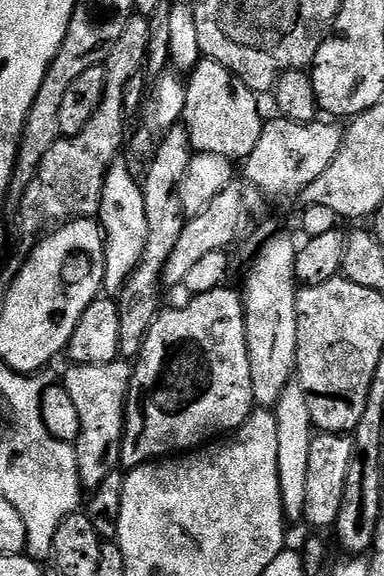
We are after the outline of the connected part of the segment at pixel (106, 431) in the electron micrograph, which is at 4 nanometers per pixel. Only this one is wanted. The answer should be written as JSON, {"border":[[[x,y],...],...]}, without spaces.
{"border":[[[117,359],[101,365],[72,365],[62,373],[62,384],[70,391],[74,407],[78,410],[80,434],[74,442],[80,484],[93,491],[120,465],[120,452],[124,438],[124,413],[128,409],[128,392],[133,366],[127,360]]]}

